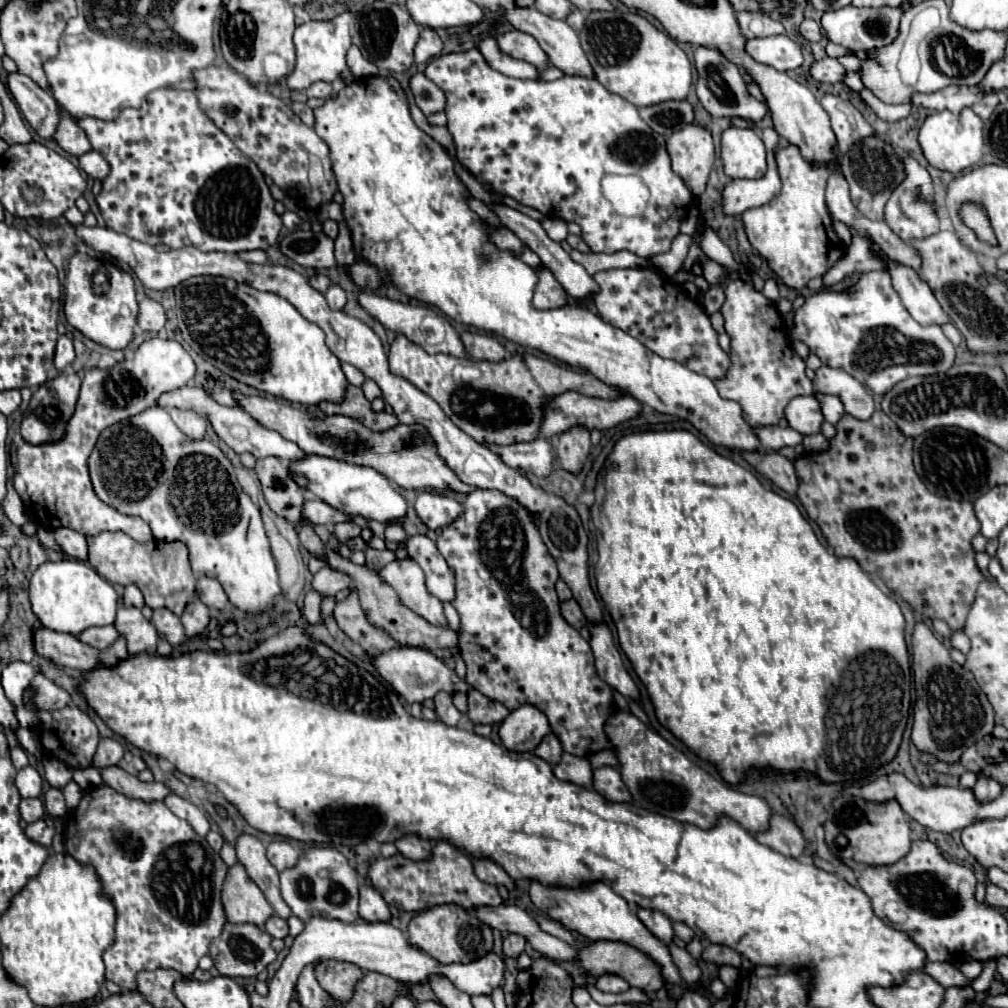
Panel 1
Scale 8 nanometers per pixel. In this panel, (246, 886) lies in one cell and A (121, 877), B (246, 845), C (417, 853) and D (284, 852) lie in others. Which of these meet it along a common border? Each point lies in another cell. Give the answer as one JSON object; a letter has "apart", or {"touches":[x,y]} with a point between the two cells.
{"A":{"touches":[221,895]},"B":{"touches":[257,886]},"C":"apart","D":"apart"}

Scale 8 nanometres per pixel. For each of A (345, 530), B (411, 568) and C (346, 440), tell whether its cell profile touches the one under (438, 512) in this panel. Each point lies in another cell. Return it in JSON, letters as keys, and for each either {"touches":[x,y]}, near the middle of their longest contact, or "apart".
{"A":"apart","B":"apart","C":{"touches":[430,489]}}

